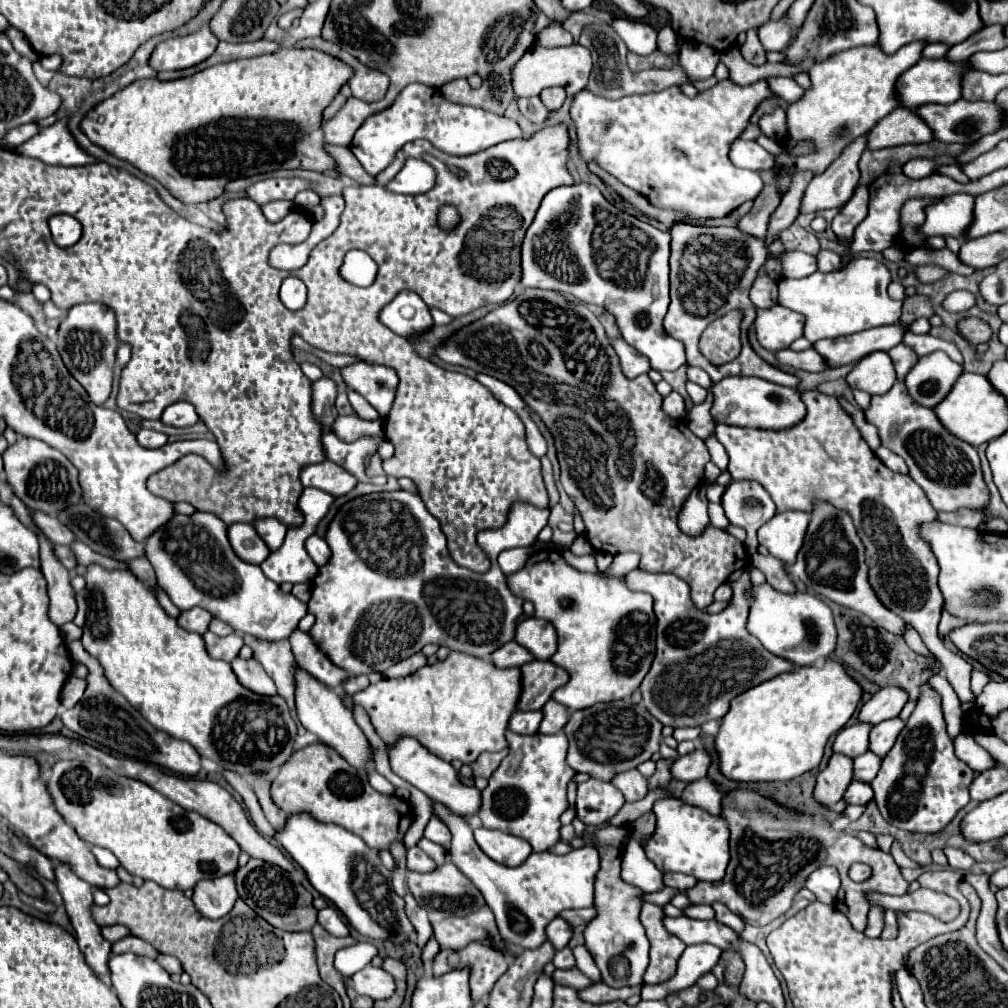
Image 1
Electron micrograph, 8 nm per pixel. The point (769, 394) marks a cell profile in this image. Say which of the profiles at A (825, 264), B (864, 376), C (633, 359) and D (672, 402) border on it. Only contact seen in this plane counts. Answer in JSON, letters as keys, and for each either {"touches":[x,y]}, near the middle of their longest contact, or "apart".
{"A":"apart","B":"apart","C":"apart","D":"apart"}

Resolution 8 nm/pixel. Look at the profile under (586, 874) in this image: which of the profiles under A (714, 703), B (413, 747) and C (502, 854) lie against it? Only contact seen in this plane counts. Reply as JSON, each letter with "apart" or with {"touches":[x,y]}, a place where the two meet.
{"A":"apart","B":{"touches":[448,808]},"C":{"touches":[489,856]}}

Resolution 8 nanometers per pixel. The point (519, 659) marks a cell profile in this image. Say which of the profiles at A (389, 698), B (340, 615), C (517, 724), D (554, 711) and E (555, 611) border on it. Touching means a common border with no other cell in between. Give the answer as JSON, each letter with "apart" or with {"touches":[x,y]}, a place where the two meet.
{"A":{"touches":[501,667]},"B":{"touches":[499,647]},"C":"apart","D":"apart","E":"apart"}

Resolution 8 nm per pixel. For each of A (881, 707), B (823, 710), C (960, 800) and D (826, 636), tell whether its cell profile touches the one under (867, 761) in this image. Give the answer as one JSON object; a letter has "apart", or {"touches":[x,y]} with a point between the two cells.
{"A":"apart","B":"apart","C":{"touches":[877,771]},"D":"apart"}

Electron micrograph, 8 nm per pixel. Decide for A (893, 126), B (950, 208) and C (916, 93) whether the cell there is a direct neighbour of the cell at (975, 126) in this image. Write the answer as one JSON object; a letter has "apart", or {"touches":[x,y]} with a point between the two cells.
{"A":{"touches":[923,121]},"B":"apart","C":{"touches":[937,103]}}

